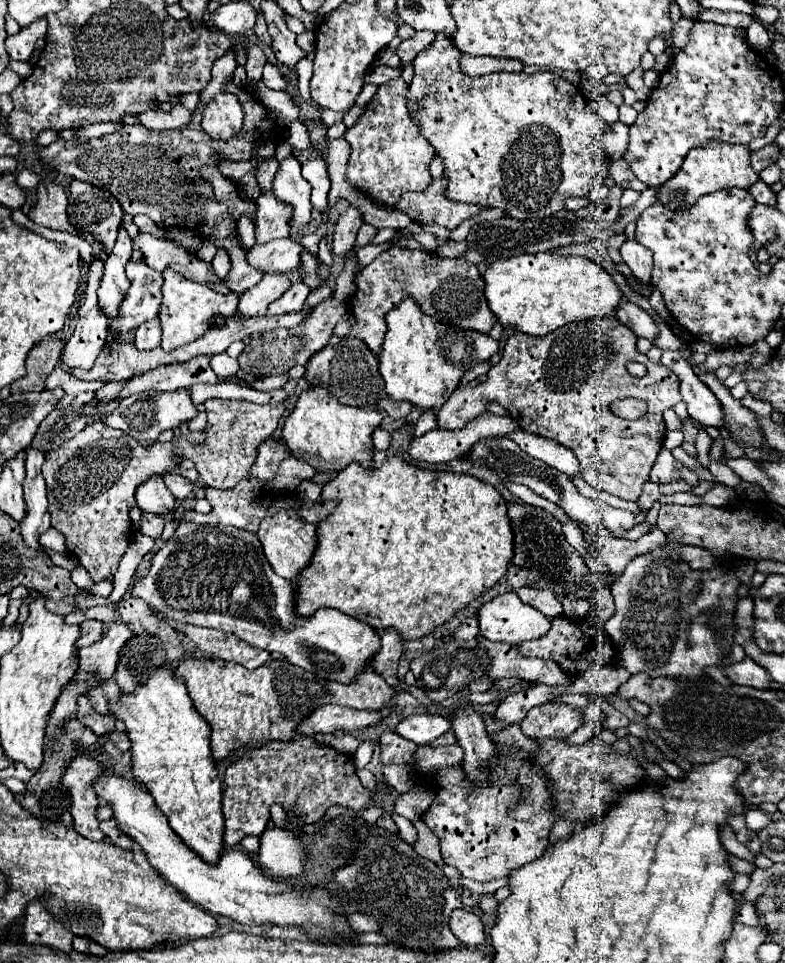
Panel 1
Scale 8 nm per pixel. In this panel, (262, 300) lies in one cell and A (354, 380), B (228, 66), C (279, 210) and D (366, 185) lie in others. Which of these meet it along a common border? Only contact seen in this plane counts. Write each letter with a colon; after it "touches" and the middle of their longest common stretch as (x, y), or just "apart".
A: apart
B: touches (253, 286)
C: apart
D: apart

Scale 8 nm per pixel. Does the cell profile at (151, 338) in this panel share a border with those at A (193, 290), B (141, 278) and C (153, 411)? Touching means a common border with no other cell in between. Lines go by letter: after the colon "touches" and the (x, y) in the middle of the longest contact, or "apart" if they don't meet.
A: touches (160, 331)
B: touches (145, 322)
C: apart

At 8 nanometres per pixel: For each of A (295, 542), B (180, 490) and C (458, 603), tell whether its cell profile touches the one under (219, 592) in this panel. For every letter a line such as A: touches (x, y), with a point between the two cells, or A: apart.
A: touches (269, 561)
B: apart
C: touches (330, 608)

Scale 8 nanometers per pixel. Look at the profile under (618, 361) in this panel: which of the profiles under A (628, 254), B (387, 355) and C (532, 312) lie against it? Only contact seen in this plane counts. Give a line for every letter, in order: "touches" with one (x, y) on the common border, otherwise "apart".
A: apart
B: touches (447, 399)
C: touches (563, 325)

